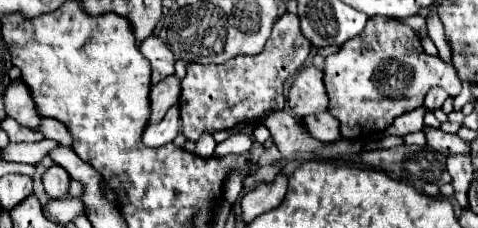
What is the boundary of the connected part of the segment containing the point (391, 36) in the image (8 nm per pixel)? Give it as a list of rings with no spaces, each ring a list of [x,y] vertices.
[[[386,16],[370,18],[358,38],[352,38],[340,52],[326,58],[324,84],[330,96],[328,112],[340,120],[342,138],[354,140],[364,140],[372,132],[384,132],[394,118],[420,108],[432,86],[444,88],[450,96],[458,96],[462,90],[452,64],[440,56],[428,56],[410,26]]]

